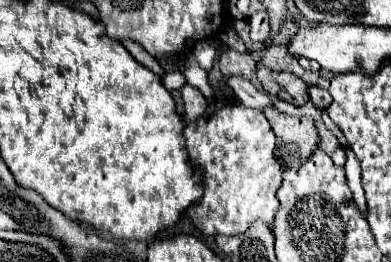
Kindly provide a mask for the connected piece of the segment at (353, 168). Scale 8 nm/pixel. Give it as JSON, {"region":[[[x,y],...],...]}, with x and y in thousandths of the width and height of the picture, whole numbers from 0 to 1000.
{"region":[[[887,565],[887,626],[882,626],[882,664],[887,664],[887,687],[893,687],[893,718],[908,748],[908,779],[918,786],[918,802],[928,809],[928,824],[939,832],[939,771],[934,771],[934,733],[928,733],[928,710],[923,710],[923,634],[908,603],[908,588]]]}

